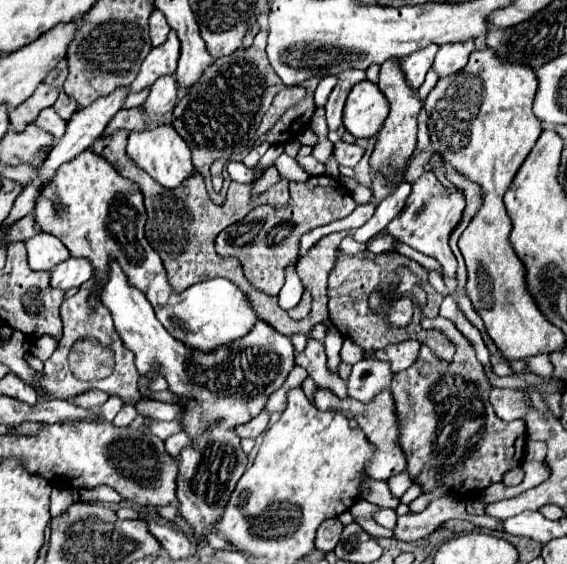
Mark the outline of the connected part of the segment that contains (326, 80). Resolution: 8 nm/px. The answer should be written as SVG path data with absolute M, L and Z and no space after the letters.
M326 76L318 84L314 92L314 100L317 107L324 107L328 97L337 84L338 76Z

